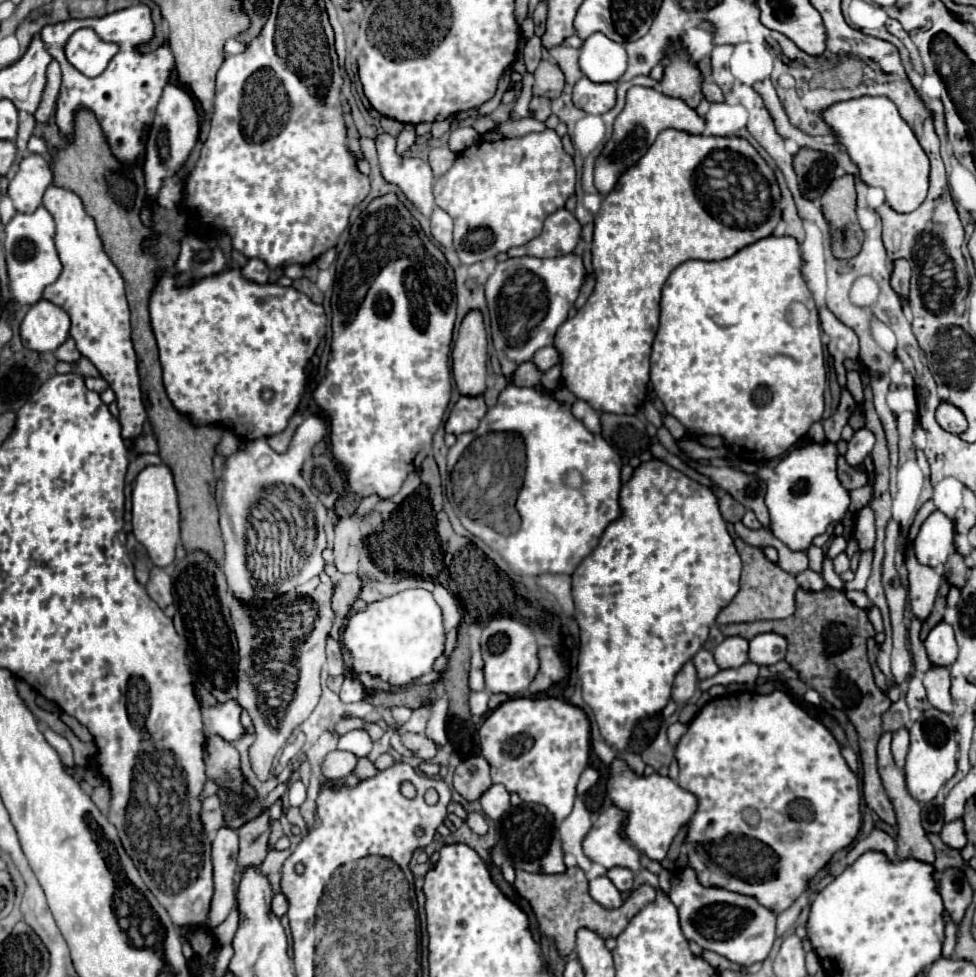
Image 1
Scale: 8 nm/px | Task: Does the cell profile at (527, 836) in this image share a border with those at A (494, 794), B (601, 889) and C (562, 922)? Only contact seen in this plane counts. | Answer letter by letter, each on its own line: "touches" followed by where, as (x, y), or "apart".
A: touches (502, 815)
B: apart
C: touches (539, 872)

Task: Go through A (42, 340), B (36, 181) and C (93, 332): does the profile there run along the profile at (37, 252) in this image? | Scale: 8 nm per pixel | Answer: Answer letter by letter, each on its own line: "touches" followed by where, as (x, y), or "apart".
A: touches (34, 303)
B: touches (29, 212)
C: touches (55, 249)

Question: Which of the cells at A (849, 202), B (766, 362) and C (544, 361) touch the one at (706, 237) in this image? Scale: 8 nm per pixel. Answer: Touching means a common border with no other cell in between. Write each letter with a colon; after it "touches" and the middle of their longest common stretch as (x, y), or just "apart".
A: apart
B: touches (669, 276)
C: touches (556, 349)

